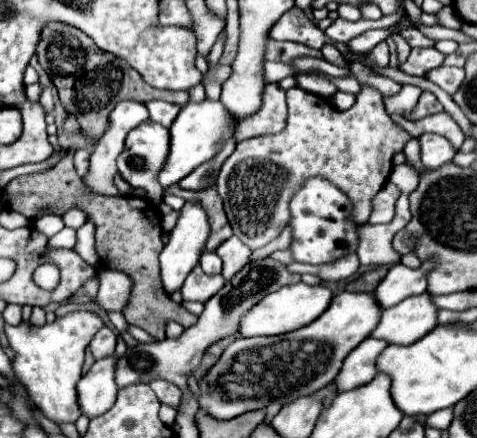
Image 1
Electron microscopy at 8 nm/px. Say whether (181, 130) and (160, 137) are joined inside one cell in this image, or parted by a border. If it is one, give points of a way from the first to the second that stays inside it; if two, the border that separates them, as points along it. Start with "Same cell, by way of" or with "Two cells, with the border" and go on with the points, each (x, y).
Two cells, with the border (163, 189), (163, 186), (158, 182), (158, 174), (163, 170), (169, 156), (171, 146), (169, 127)

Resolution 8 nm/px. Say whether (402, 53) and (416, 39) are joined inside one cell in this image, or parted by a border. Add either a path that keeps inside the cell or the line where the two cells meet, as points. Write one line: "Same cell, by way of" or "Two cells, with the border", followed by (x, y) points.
Two cells, with the border (399, 31), (399, 33), (402, 35), (402, 38), (404, 38), (404, 40), (406, 40), (406, 42), (410, 44), (412, 49)

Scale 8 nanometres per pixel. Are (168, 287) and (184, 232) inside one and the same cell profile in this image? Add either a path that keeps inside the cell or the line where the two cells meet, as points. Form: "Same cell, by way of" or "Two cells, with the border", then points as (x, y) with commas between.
Same cell, by way of (175, 265)

